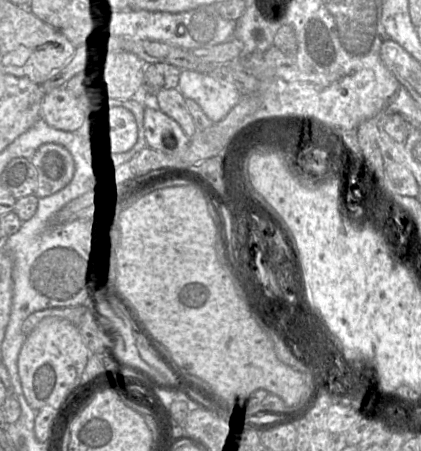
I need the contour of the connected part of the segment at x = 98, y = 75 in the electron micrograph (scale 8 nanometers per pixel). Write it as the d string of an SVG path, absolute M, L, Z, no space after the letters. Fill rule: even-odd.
M115 52L97 60L88 70L88 83L97 86L106 99L130 100L143 83L146 64L130 52Z

